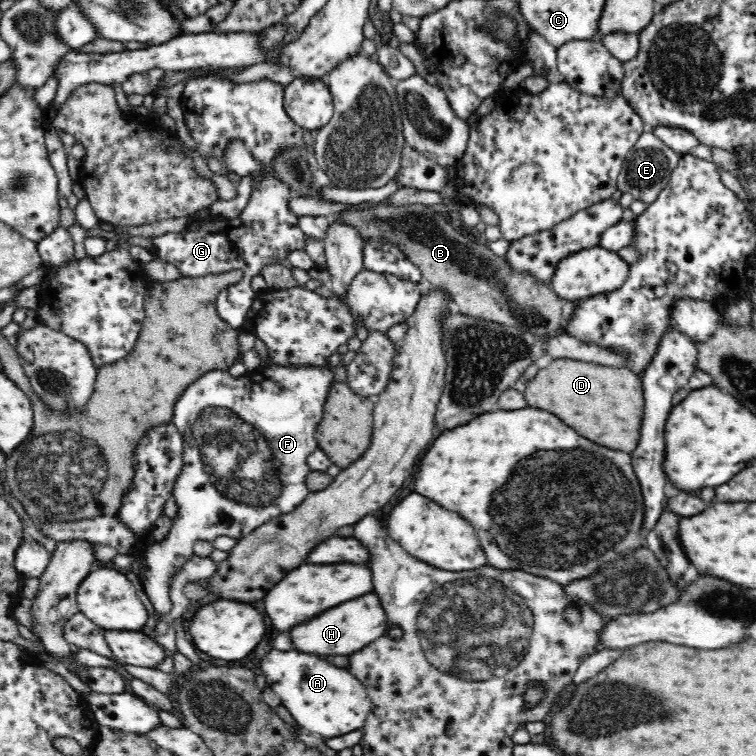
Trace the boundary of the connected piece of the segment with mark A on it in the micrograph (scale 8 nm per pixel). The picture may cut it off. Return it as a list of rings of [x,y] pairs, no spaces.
[[[273,649],[266,654],[260,669],[267,686],[282,699],[297,724],[306,733],[324,739],[342,736],[364,726],[371,710],[365,685],[346,669],[329,664],[326,659],[314,654],[302,654],[298,650]]]

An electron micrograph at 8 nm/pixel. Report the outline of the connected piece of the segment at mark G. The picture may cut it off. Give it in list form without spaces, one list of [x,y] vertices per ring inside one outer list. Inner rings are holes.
[[[234,139],[226,145],[224,153],[226,167],[240,177],[255,176],[264,173],[266,178],[252,186],[252,194],[238,218],[226,224],[222,217],[209,217],[205,220],[192,220],[186,230],[168,232],[153,238],[153,248],[164,262],[170,262],[178,268],[182,276],[206,276],[219,274],[230,270],[241,270],[243,280],[225,289],[217,298],[216,309],[218,316],[234,328],[246,325],[246,314],[252,306],[256,293],[251,289],[254,276],[268,263],[285,260],[291,250],[302,249],[307,236],[299,229],[296,215],[292,215],[288,201],[292,197],[291,191],[272,172],[261,166],[254,159],[252,152],[246,148],[240,139]],[[271,172],[271,174],[269,174]],[[238,252],[242,254],[238,254]]]

